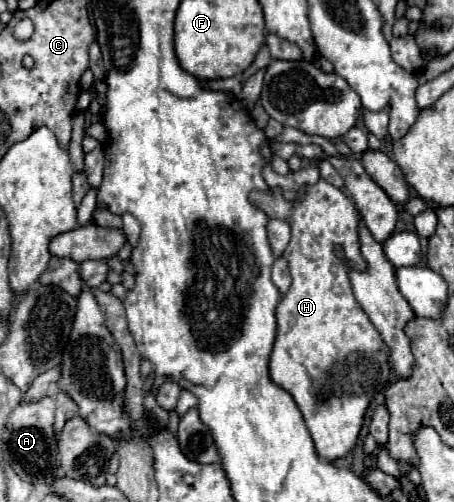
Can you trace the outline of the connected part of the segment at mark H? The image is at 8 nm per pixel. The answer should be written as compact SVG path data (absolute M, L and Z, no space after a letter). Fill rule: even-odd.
M319 179L315 185L305 185L301 191L305 193L301 201L287 201L281 187L251 191L249 195L251 203L265 211L269 219L283 219L291 225L291 241L285 249L285 259L289 263L293 283L277 307L277 339L271 353L269 373L279 387L293 395L299 411L303 413L319 457L335 461L339 457L345 457L353 449L361 433L367 407L389 381L389 347L387 343L383 343L381 349L379 331L353 299L349 269L367 271L367 261L363 259L359 249L361 215L357 207L345 195L345 191L333 187L323 179ZM337 249L343 251L343 257L337 255Z

